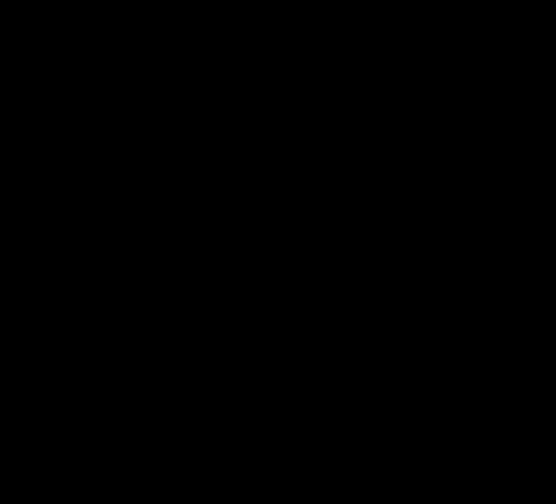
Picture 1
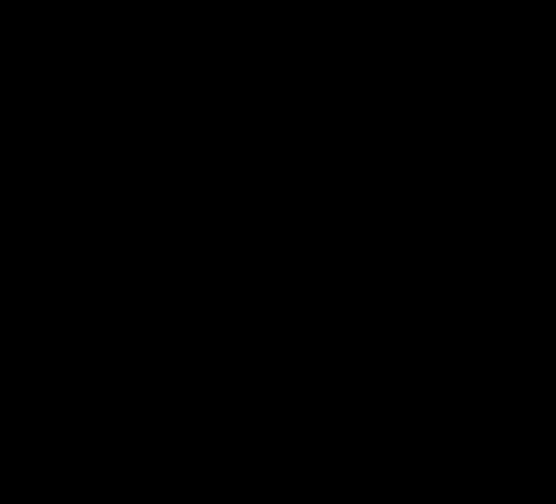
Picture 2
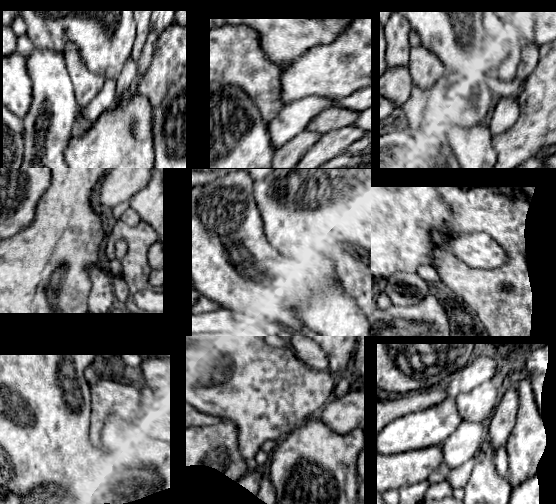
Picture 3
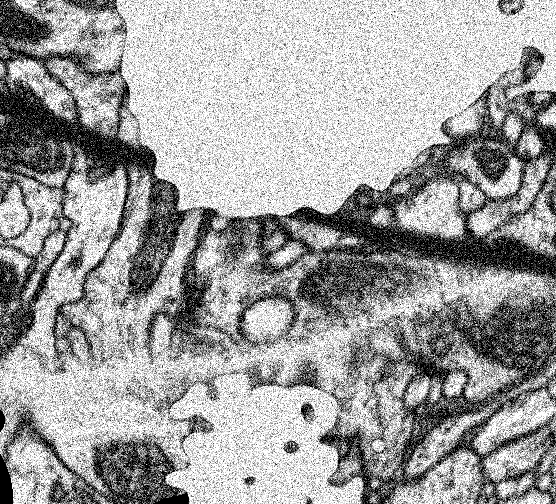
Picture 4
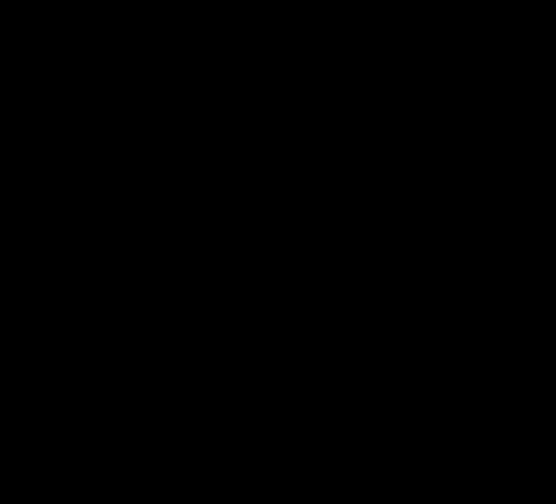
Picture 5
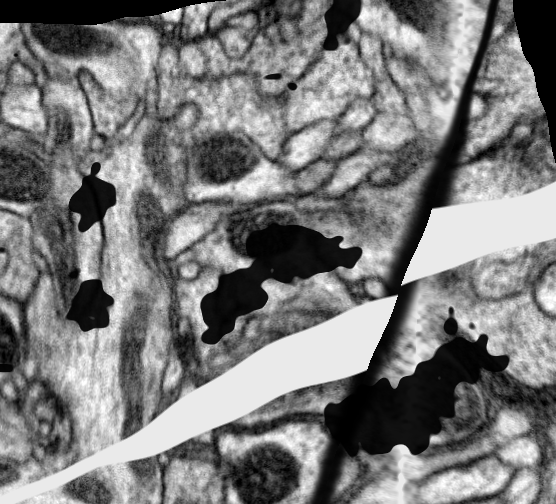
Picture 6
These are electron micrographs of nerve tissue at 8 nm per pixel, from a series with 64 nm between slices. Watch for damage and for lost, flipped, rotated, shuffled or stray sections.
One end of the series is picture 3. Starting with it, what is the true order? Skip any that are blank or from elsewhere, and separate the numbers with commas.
3, 6, 4

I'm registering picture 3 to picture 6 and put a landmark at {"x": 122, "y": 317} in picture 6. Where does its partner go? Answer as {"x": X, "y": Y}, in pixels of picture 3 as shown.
{"x": 55, "y": 247}

